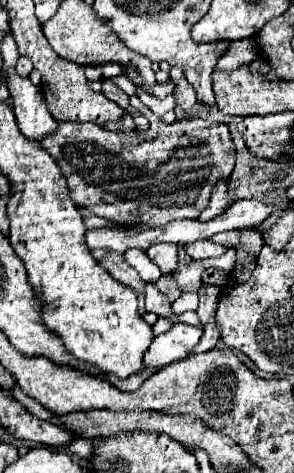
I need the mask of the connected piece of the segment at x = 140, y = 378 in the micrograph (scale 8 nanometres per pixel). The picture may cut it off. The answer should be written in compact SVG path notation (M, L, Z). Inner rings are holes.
M142 369L142 371L130 375L130 377L126 377L126 379L120 379L120 377L106 377L106 379L108 379L116 389L120 389L120 391L134 391L134 389L138 389L150 375L154 375L156 371L158 371L158 369L152 369L152 371Z

